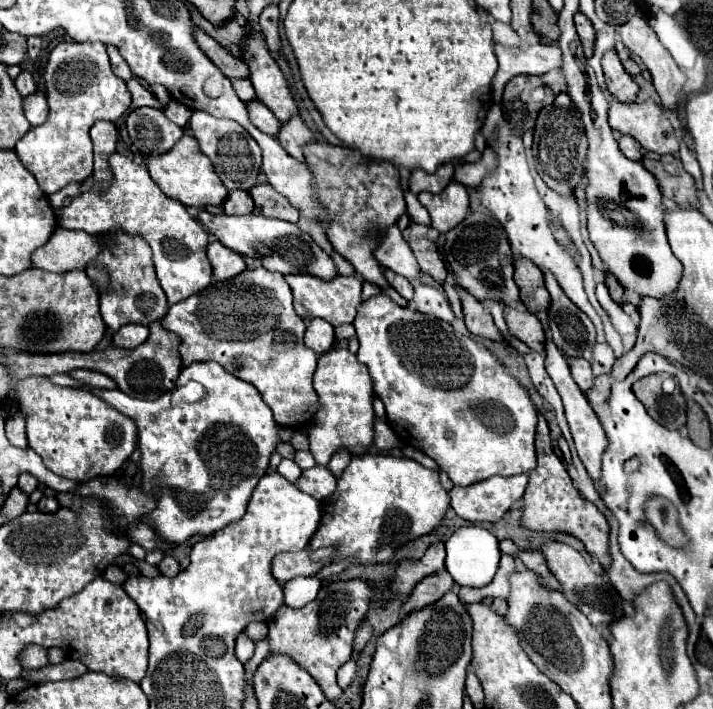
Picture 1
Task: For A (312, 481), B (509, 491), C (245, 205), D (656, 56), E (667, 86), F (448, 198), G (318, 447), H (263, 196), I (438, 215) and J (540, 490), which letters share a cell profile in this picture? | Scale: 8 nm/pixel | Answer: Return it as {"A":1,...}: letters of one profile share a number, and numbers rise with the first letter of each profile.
{"A":1,"B":2,"C":3,"D":4,"E":4,"F":5,"G":6,"H":7,"I":5,"J":8}

